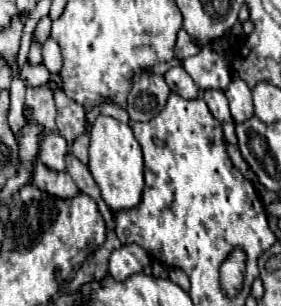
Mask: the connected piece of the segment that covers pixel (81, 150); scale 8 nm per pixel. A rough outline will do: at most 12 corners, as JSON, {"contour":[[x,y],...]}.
{"contour":[[88,133],[72,143],[74,153],[82,163],[88,163]]}

